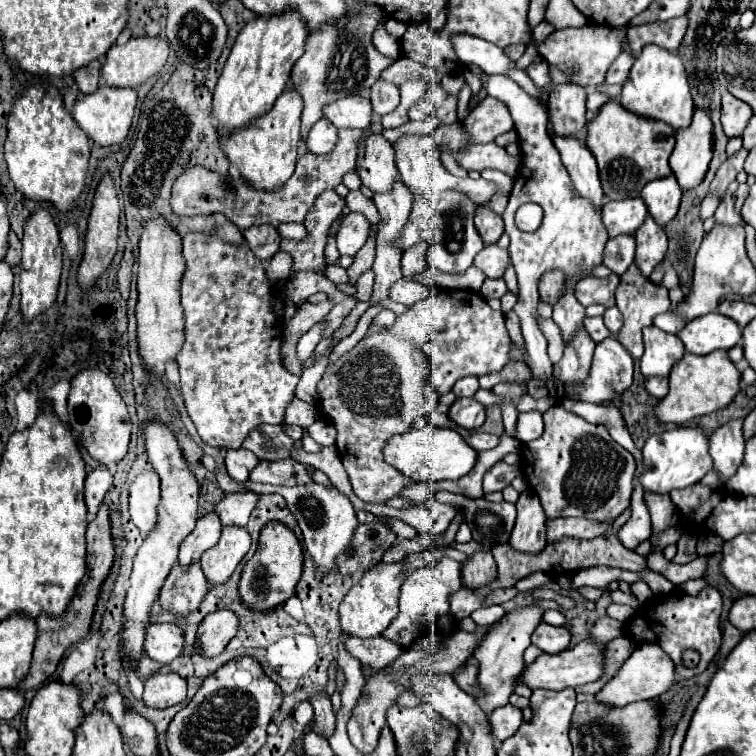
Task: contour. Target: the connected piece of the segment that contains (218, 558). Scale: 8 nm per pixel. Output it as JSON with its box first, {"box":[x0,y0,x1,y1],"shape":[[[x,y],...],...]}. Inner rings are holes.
{"box":[200,527,250,585],"shape":[[[224,527],[216,547],[206,551],[200,559],[204,577],[210,585],[226,583],[238,563],[250,549],[250,533],[242,527]]]}

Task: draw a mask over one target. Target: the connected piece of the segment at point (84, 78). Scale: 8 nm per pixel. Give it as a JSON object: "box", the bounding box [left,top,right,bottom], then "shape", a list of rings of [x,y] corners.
{"box":[72,65,100,93],"shape":[[[90,65],[74,71],[72,77],[74,77],[74,81],[78,83],[78,87],[80,87],[82,93],[92,93],[92,91],[96,91],[98,85],[100,85],[100,71],[94,69],[94,67],[90,67]]]}

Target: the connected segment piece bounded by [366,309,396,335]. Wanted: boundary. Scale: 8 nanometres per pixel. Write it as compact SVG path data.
M383 309L372 321L370 329L366 335L370 335L381 328L390 327L395 322L396 315L389 309Z

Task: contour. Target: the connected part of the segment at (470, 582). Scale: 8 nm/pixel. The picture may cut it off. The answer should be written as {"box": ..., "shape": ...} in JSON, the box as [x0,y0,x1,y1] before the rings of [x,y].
{"box":[462,551,498,589],"shape":[[[480,551],[476,555],[472,555],[466,563],[464,563],[464,571],[462,571],[462,587],[468,589],[480,589],[480,587],[488,587],[498,575],[496,563],[492,553],[488,551]]]}

